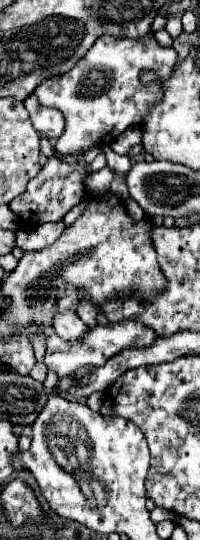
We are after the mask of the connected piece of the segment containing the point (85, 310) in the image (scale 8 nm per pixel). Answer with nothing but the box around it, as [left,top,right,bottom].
[79,302,99,328]

